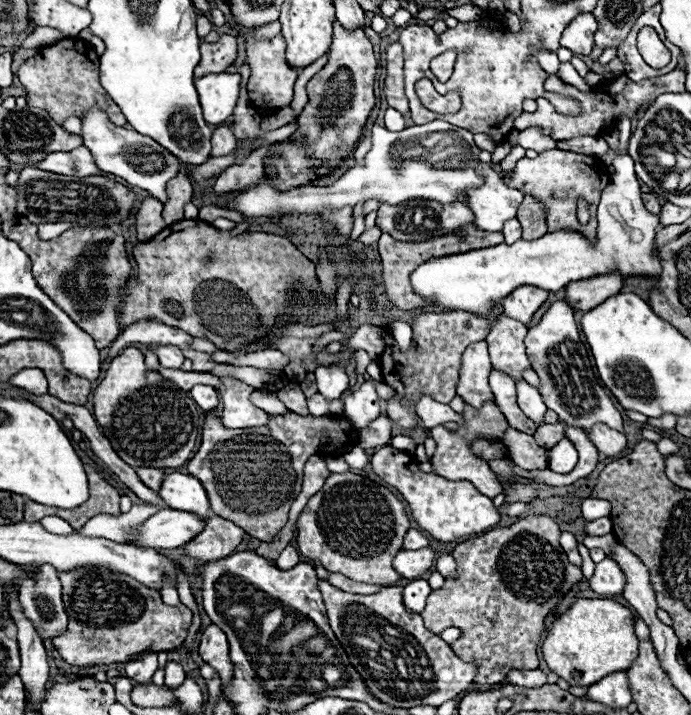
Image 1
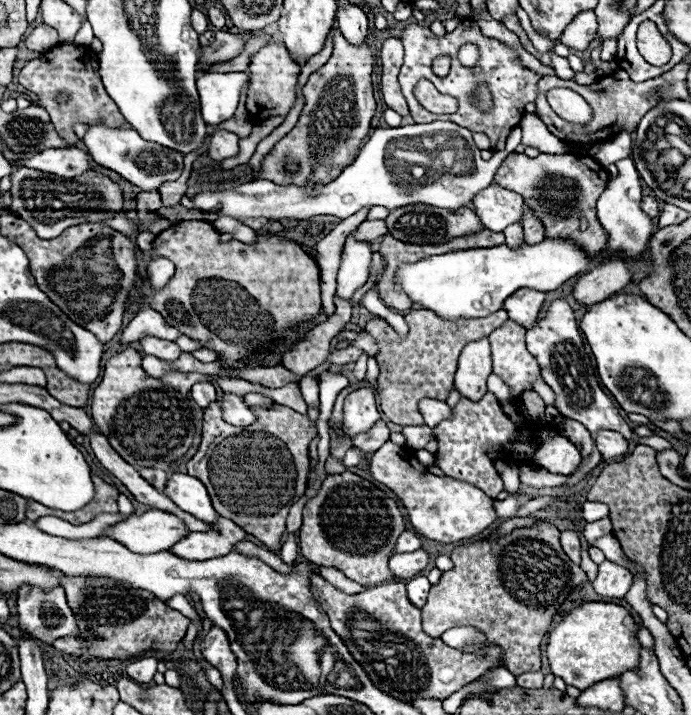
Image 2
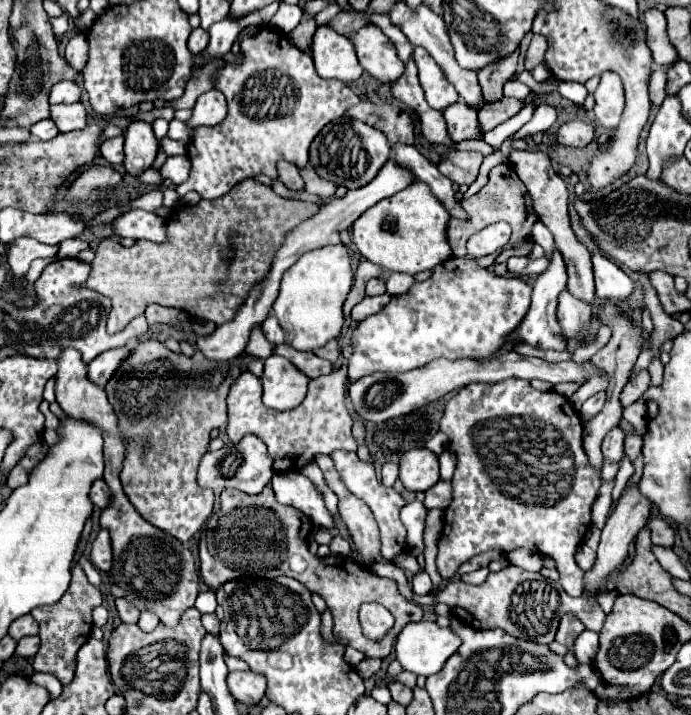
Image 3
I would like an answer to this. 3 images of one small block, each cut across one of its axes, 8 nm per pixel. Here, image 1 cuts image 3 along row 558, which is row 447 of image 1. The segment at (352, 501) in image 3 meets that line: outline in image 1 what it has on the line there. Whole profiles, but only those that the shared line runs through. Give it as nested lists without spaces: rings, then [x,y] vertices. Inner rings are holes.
[[[380,414],[368,428],[360,430],[360,442],[364,450],[376,450],[392,440],[392,420],[386,414]]]

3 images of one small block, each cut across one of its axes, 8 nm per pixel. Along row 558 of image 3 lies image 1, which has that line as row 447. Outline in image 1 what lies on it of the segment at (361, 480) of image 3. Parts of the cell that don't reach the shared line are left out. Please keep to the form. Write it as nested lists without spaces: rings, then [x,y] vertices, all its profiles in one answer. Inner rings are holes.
[[[384,446],[378,452],[374,452],[370,464],[384,482],[394,486],[404,496],[418,526],[424,532],[432,534],[436,540],[452,542],[460,536],[480,535],[490,526],[496,526],[500,522],[500,514],[492,506],[492,500],[480,498],[480,494],[474,494],[476,488],[470,482],[452,482],[452,480],[440,478],[436,474],[420,472],[416,458],[402,450]],[[474,496],[478,496],[478,498],[474,498]],[[478,500],[484,500],[484,502],[478,502]]]

